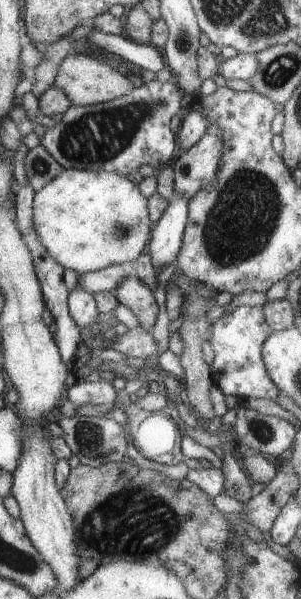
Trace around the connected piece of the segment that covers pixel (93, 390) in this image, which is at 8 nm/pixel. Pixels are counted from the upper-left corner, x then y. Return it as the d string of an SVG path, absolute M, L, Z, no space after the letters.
M109 376L97 382L84 382L78 384L71 382L67 390L69 401L74 403L78 408L81 405L113 405L115 401L112 395L115 393L115 388L112 385L112 379Z

